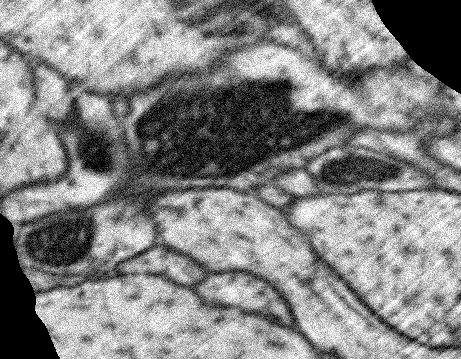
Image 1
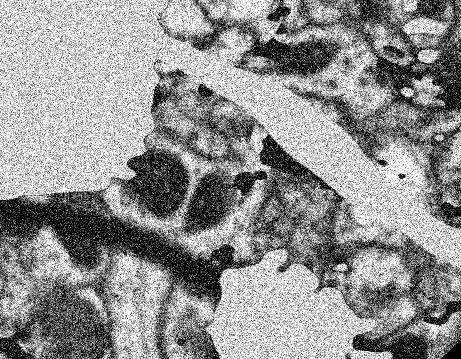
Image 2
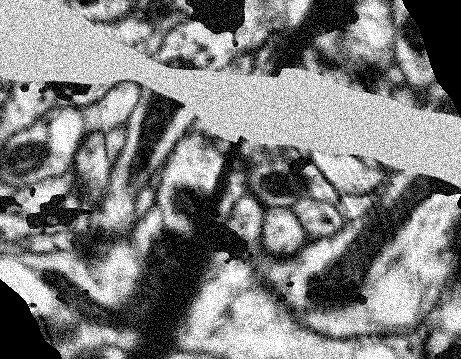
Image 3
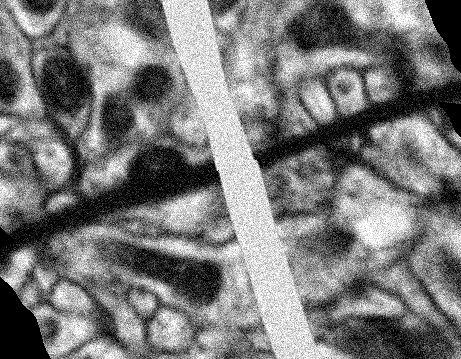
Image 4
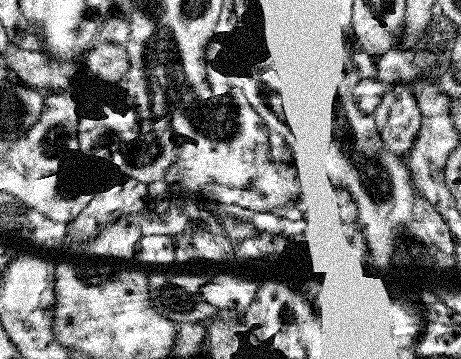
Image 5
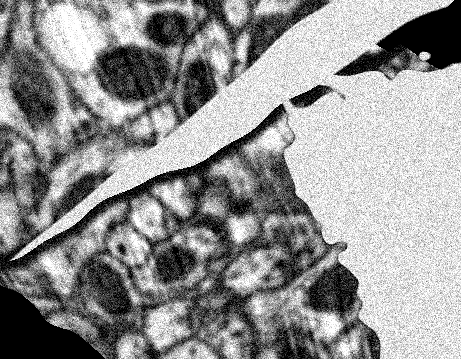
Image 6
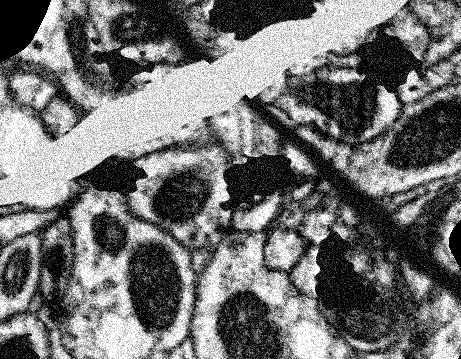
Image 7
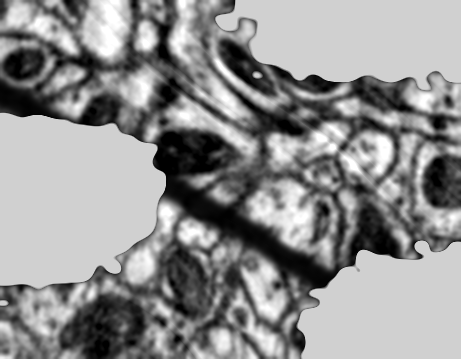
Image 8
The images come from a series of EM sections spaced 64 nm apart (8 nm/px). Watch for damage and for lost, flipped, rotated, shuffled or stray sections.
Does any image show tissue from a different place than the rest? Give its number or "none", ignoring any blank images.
1

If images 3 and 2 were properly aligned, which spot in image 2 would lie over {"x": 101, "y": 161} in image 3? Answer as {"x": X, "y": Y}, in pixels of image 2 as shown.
{"x": 234, "y": 54}

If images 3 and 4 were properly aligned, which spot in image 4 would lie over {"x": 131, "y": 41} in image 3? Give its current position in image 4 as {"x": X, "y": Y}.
{"x": 187, "y": 356}

